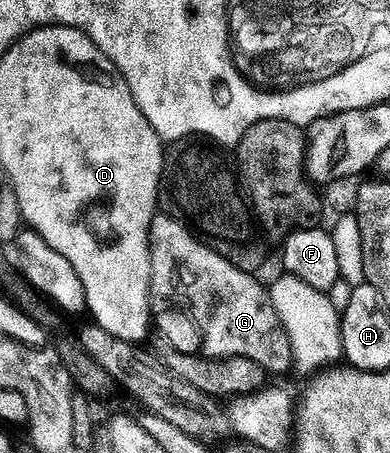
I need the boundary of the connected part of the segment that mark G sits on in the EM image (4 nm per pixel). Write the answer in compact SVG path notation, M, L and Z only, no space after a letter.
M157 211L148 232L153 286L168 297L184 297L189 306L184 305L194 311L199 322L203 356L245 357L254 359L269 374L286 372L294 365L292 344L274 311L267 288L260 286L251 272L240 270L212 245L203 243L208 244L185 222L167 211Z

